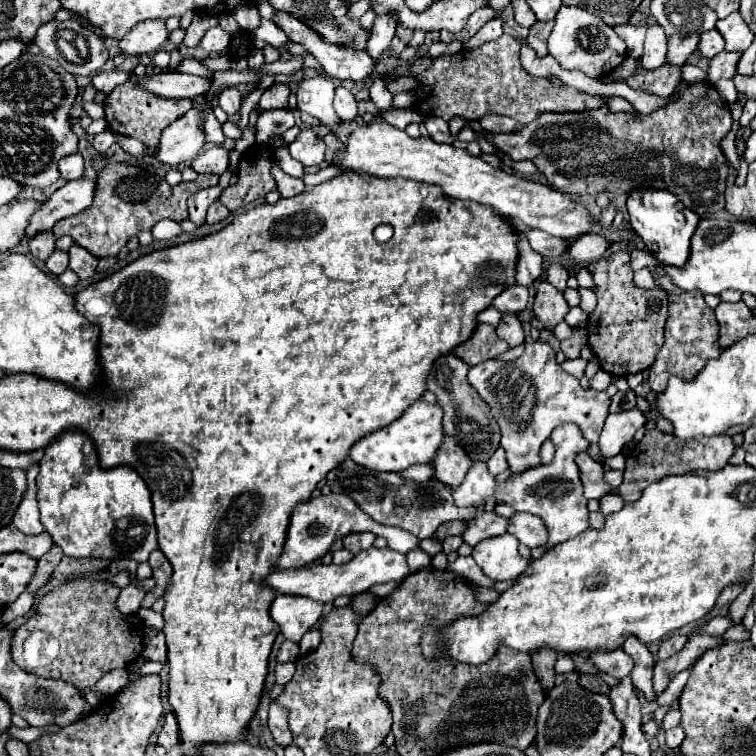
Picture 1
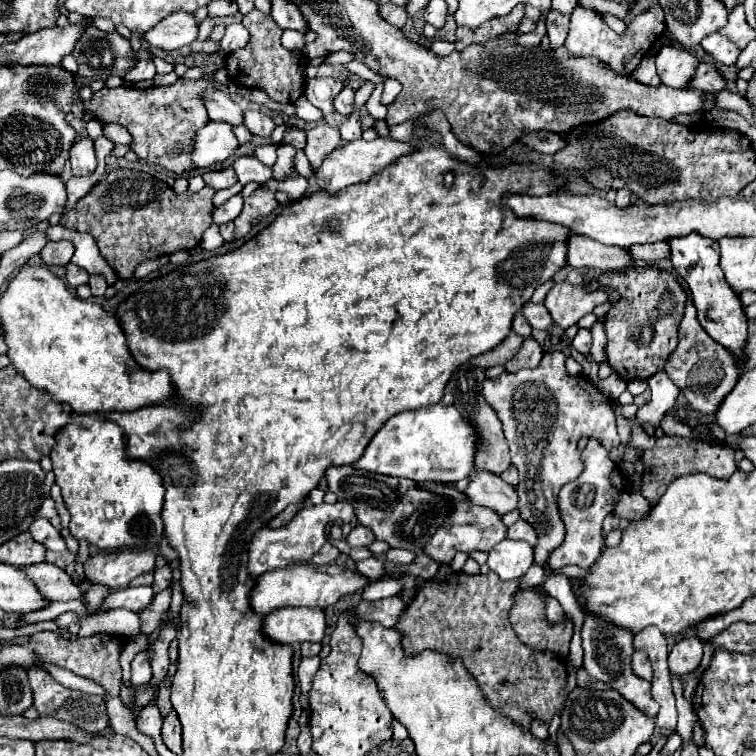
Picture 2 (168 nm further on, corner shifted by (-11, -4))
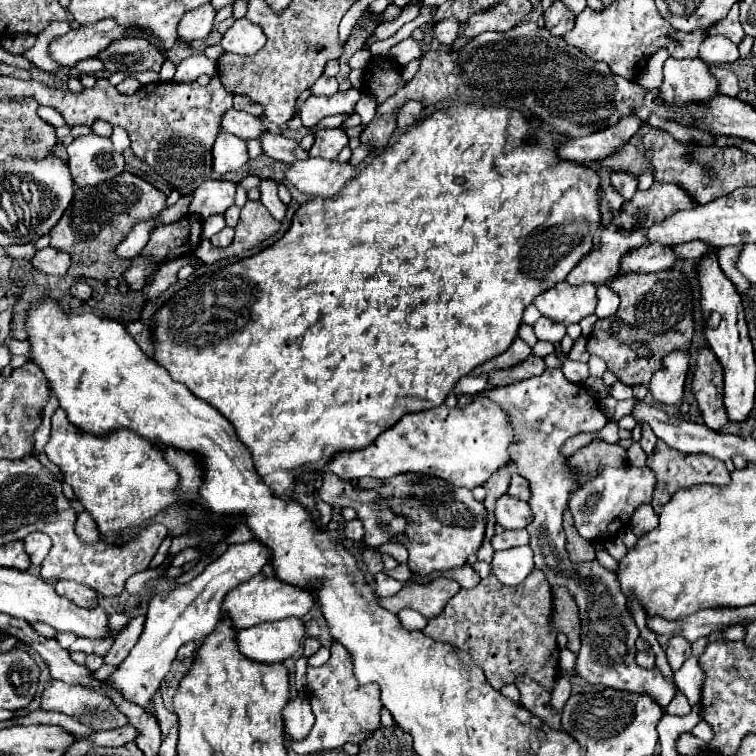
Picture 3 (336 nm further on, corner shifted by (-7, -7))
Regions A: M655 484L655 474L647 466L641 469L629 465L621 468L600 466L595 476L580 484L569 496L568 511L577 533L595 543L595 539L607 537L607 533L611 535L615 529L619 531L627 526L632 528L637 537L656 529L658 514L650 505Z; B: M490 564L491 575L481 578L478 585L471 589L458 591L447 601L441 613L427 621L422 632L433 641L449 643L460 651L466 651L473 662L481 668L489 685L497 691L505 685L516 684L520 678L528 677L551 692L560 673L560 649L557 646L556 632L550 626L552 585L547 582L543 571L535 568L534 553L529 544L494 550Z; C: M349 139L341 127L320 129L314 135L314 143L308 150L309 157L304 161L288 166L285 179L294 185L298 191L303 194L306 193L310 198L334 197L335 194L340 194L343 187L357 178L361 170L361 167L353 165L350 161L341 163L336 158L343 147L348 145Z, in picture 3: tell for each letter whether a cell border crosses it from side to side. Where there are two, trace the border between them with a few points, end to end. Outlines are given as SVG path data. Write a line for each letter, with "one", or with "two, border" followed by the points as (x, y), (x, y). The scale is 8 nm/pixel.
A: two, border (649, 504), (642, 503), (631, 513), (628, 520), (629, 525)
B: two, border (534, 567), (520, 582), (511, 585), (502, 584), (492, 571)
C: two, border (309, 157), (321, 155), (324, 158), (336, 158)

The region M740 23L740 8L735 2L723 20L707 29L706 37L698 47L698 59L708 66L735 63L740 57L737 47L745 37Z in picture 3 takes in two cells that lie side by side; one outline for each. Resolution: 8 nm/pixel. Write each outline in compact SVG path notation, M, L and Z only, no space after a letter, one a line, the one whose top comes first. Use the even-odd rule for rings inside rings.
M735 2L723 20L707 29L706 34L711 36L723 36L729 39L735 45L739 45L745 37L745 31L740 23L740 8L738 2Z
M706 34L704 41L698 47L698 59L708 66L723 66L735 63L740 57L738 45L723 36Z

